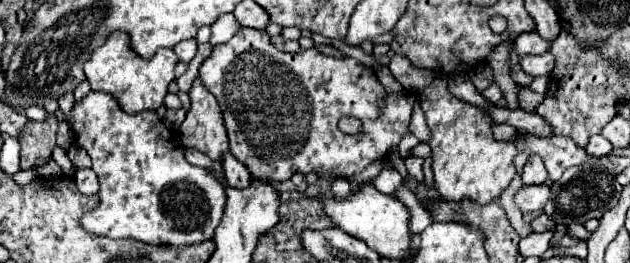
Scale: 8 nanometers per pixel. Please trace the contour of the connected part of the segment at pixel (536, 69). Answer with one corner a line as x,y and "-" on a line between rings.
544,52
538,56
528,54
528,56
520,58
520,66
530,76
550,76
550,72
554,68
554,56
552,56
552,52

